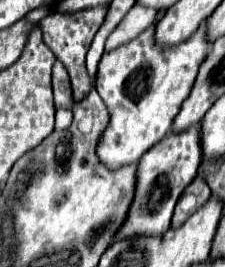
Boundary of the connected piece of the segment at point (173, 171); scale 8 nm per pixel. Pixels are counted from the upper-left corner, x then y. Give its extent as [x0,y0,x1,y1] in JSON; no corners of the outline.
[114,124,202,240]

